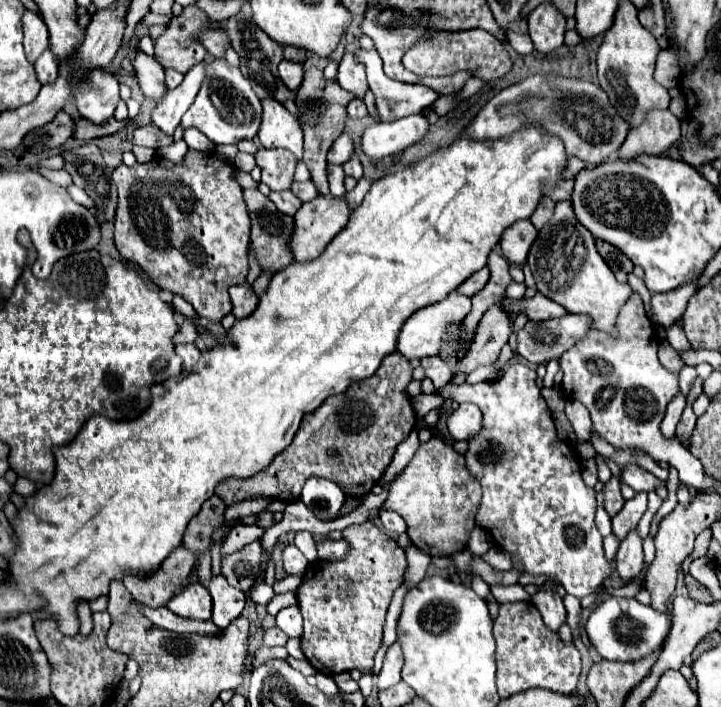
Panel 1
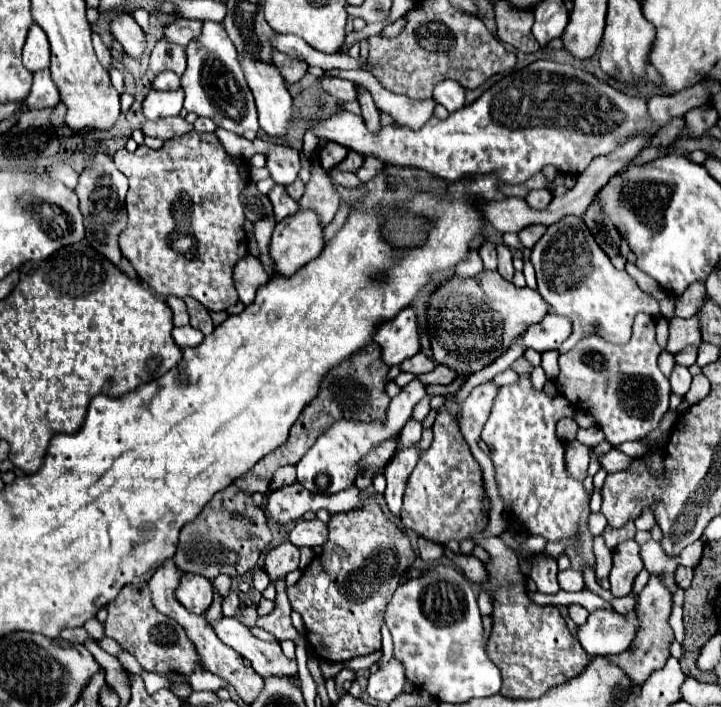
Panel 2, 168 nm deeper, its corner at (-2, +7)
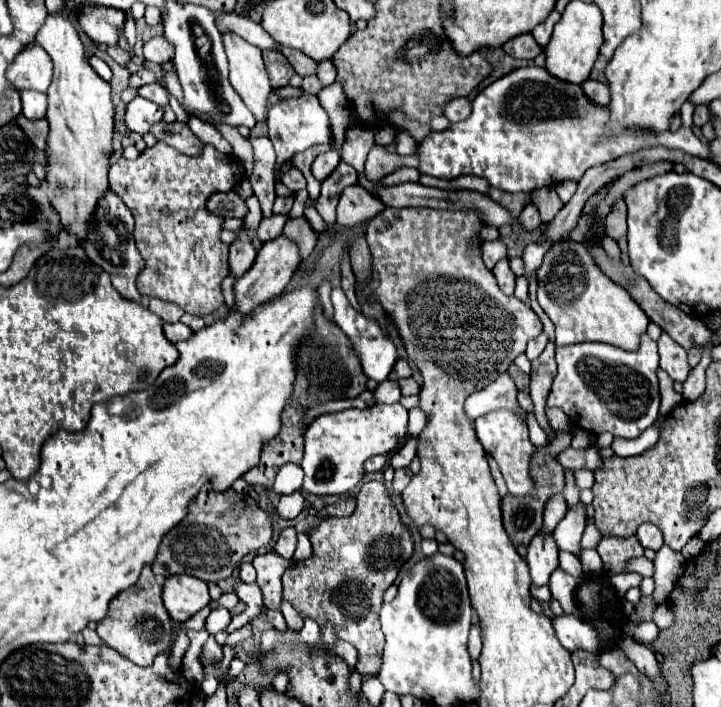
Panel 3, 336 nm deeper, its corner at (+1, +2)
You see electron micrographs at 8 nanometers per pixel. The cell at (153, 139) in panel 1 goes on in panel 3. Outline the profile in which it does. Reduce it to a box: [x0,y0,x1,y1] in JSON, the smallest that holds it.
[151,122,205,156]

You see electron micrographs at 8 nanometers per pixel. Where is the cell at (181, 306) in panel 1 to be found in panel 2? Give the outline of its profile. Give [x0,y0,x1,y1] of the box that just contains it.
[184,297,212,335]

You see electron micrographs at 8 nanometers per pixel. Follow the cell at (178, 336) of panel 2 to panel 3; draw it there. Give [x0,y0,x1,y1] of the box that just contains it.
[163,322,193,344]

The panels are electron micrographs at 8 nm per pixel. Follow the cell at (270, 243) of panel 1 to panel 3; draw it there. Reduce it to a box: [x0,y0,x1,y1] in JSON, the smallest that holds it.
[205,190,247,220]

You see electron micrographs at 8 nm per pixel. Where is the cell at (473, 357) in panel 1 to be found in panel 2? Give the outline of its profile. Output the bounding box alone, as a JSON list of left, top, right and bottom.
[422,365,456,385]

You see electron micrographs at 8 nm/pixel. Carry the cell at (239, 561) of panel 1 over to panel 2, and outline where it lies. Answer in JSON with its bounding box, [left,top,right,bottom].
[174,485,272,581]

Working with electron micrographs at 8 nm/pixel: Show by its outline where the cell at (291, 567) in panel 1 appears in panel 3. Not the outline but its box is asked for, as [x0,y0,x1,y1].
[253,552,291,610]

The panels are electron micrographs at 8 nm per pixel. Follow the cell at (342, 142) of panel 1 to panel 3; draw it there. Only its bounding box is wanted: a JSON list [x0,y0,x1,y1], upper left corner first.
[311,150,341,182]

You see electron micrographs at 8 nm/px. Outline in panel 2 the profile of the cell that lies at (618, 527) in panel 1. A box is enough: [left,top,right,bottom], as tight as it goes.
[602,521,636,549]

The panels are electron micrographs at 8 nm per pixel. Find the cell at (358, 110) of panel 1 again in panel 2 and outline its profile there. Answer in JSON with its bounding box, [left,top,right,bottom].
[322,77,356,101]

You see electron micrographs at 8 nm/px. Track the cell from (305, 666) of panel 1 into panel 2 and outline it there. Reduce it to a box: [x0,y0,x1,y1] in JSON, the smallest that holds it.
[212,619,298,677]

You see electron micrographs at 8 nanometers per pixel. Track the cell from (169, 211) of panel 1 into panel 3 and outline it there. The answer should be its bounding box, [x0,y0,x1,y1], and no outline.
[111,142,241,316]

